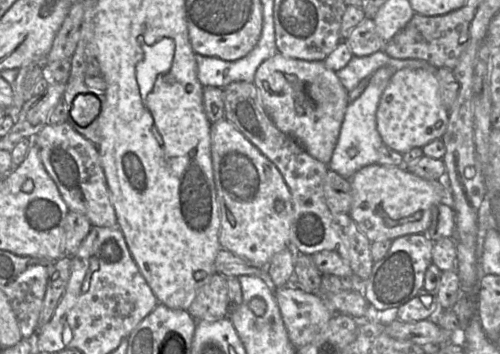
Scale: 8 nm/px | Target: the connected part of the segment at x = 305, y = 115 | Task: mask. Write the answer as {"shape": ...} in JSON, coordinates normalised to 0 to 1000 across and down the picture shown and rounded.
{"shape":[[[552,150],[518,184],[508,215],[518,277],[548,350],[586,387],[624,444],[656,466],[676,398],[682,353],[696,288],[696,257],[684,240],[670,201],[646,172],[614,172],[572,161]]]}

